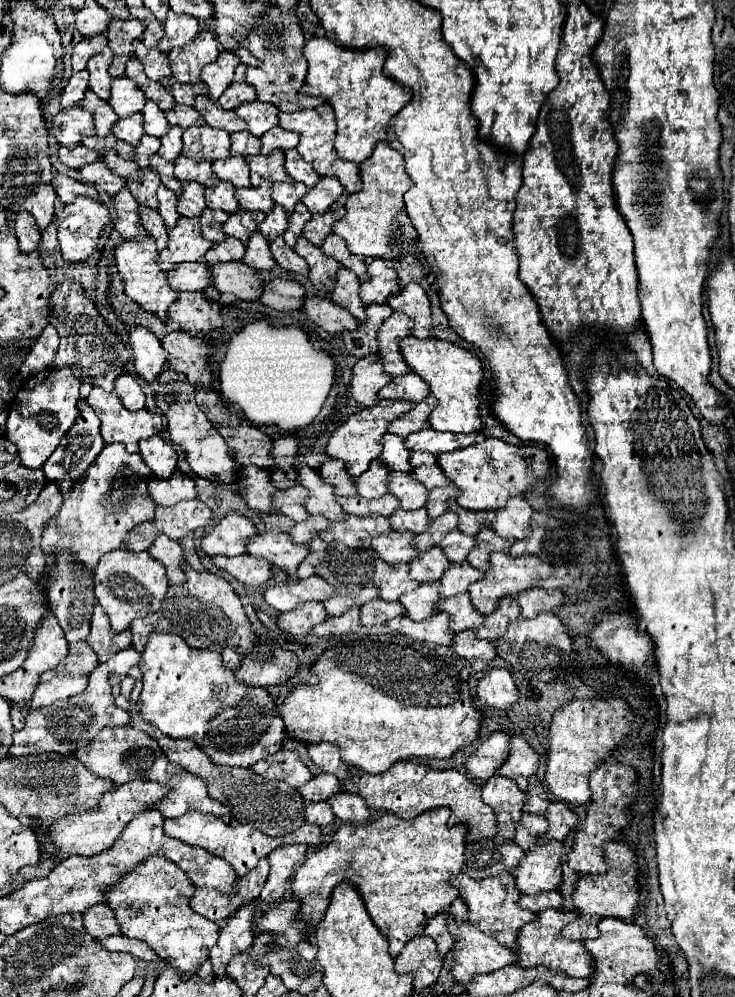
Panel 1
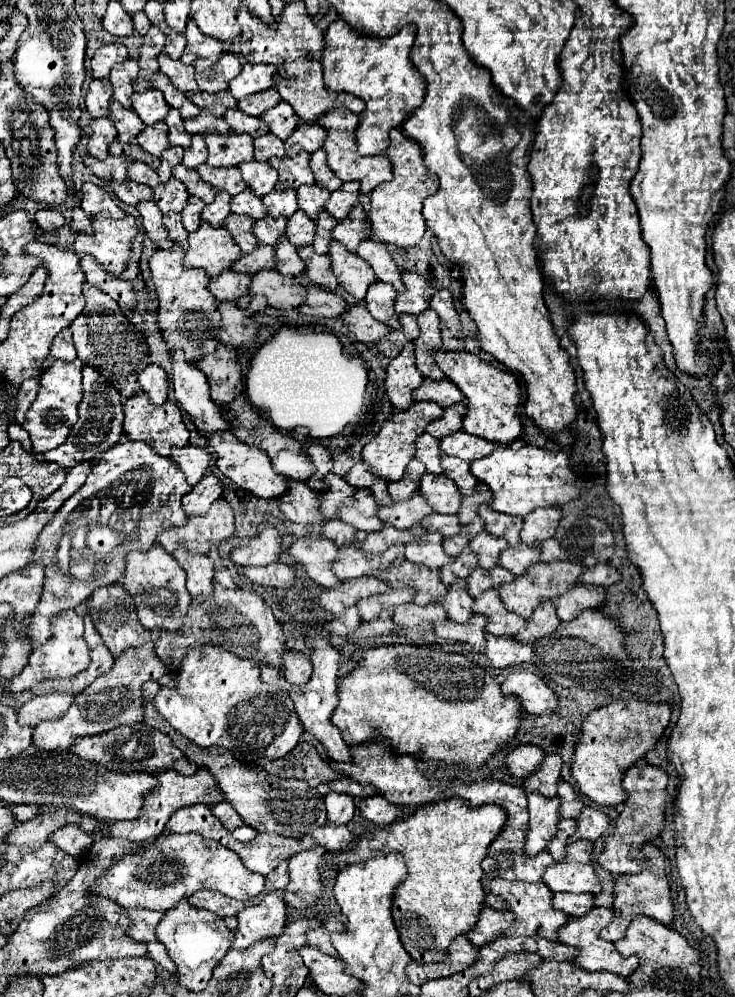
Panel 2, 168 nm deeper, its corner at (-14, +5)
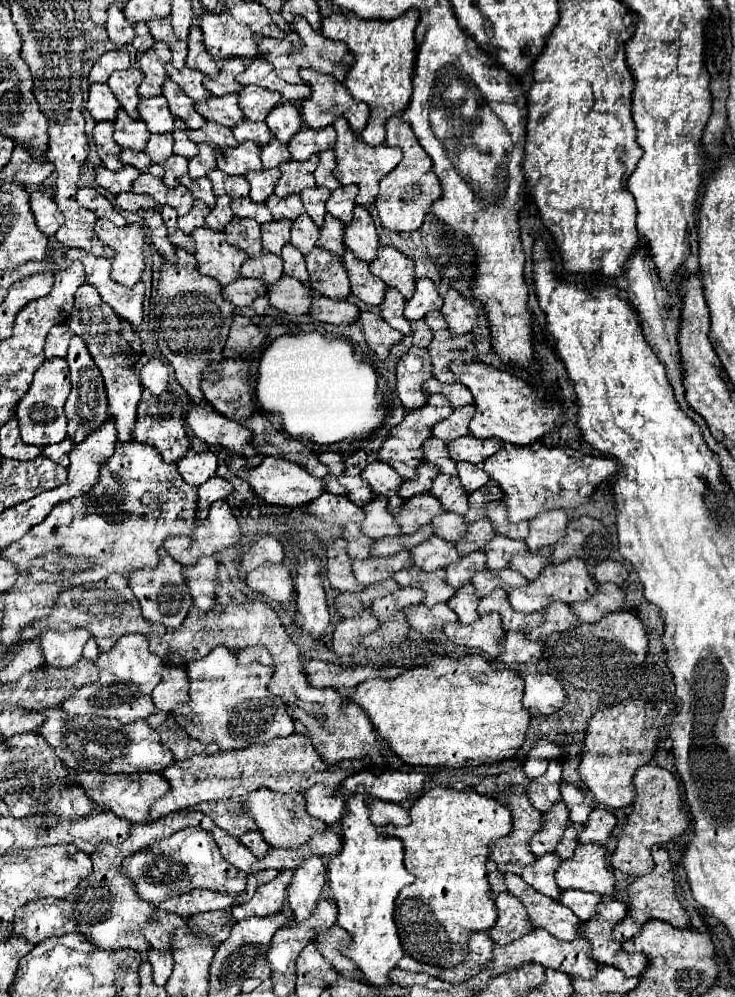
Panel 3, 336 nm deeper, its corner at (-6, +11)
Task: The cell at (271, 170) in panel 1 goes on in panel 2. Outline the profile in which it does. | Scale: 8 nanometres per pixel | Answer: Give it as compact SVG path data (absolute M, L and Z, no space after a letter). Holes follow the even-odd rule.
M300 153L298 157L290 159L270 159L270 165L278 171L278 185L276 189L298 189L300 185L314 185L314 175L310 171L310 153Z

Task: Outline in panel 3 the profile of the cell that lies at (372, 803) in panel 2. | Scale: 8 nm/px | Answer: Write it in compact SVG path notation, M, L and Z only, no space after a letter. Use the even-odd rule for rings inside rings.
M372 799L368 803L370 809L370 821L376 827L384 827L384 825L406 825L410 823L410 815L404 807L400 807L398 803L390 803L390 801L380 801L380 799Z

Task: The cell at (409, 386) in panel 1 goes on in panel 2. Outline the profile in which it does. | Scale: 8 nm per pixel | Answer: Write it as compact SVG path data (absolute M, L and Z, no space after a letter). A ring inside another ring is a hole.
M424 379L424 383L414 391L416 401L436 401L446 409L446 405L454 405L464 401L464 393L448 379L444 381L432 381Z

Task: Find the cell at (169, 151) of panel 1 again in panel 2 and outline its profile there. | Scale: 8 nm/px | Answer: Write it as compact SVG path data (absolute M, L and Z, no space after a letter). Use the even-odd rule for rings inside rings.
M192 137L192 145L186 149L182 165L186 169L194 169L196 171L198 165L206 163L206 157L208 157L208 151L206 151L206 145L204 145L204 137Z

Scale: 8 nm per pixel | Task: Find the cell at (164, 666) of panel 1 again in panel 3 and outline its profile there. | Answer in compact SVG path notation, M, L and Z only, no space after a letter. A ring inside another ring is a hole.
M218 645L200 661L186 663L186 673L188 673L188 681L190 681L190 695L188 695L186 703L180 703L172 711L172 715L174 715L176 723L192 739L198 739L200 743L216 743L220 749L246 749L250 745L260 745L260 743L266 745L272 739L288 737L294 733L294 721L288 715L286 703L268 691L268 681L274 673L272 667L266 667L262 663L242 665L236 659L234 651Z

